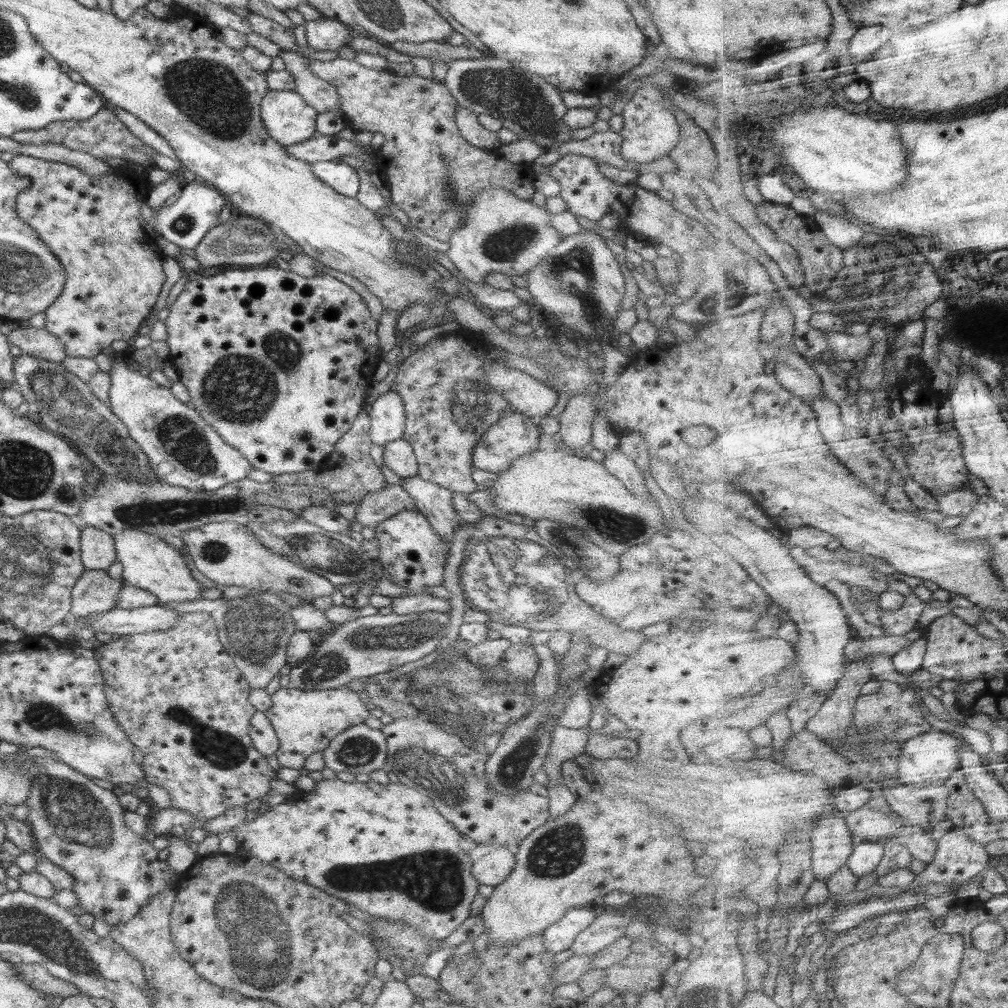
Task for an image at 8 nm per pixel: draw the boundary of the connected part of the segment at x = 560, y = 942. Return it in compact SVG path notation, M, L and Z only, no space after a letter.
M575 907L566 911L558 922L543 930L544 948L552 954L569 950L574 945L575 936L595 919L593 910Z

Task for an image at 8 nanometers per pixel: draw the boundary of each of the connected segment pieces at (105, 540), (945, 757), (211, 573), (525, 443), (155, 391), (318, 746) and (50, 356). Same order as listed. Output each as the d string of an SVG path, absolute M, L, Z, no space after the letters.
M96 528L81 530L81 560L88 570L107 568L116 561L115 540L112 535Z
M932 730L909 740L903 748L903 756L901 756L900 765L898 765L903 784L924 787L945 785L951 776L962 768L961 746L963 746L963 739L959 739L957 735L946 731Z
M223 521L220 523L203 524L200 529L188 530L182 533L184 546L188 548L190 564L194 564L197 569L218 584L218 586L242 586L242 588L253 588L259 591L270 591L271 593L288 592L294 594L301 600L312 601L319 596L331 595L336 587L324 575L314 571L315 567L310 563L290 561L286 556L278 556L270 552L266 546L262 546L256 536L244 528L242 521Z
M514 410L507 412L488 432L476 443L473 450L474 469L487 470L491 473L504 473L512 461L538 449L540 428L535 419Z
M122 359L113 361L110 376L111 411L126 425L130 438L138 443L141 451L148 457L156 479L192 491L212 492L223 488L226 484L247 478L248 473L253 470L237 448L226 444L194 407L176 399L167 387L158 385L156 381L149 376L143 376L138 370L132 370Z
M284 682L282 687L271 695L271 701L272 706L265 711L265 715L279 738L278 751L273 756L276 756L281 768L302 769L310 754L324 751L335 736L351 726L364 723L370 717L369 710L358 697L358 693L347 685L326 690L303 691Z
M20 327L6 335L7 341L18 346L22 353L40 354L46 360L61 362L67 354L57 336L44 328Z

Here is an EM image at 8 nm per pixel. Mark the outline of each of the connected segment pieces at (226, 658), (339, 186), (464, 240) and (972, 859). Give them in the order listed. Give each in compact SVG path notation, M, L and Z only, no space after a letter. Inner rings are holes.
M204 612L178 614L176 624L168 630L156 630L154 632L132 633L131 635L120 635L108 643L104 643L97 649L94 648L94 656L97 664L100 665L104 679L104 692L107 696L107 704L113 712L117 723L122 727L126 736L132 741L136 750L140 750L144 756L141 764L145 772L145 780L150 784L156 784L164 788L170 795L170 806L178 810L187 810L197 818L216 818L225 810L241 806L245 808L252 800L266 799L272 792L270 780L276 778L277 771L270 768L265 758L260 755L249 735L250 721L252 715L257 711L248 701L248 693L251 686L234 664L232 657L226 652L224 645L218 638L218 629L214 619Z
M320 161L311 164L313 173L330 188L346 196L358 194L359 177L354 167L337 161Z
M502 187L484 189L469 204L464 224L452 231L445 254L472 284L486 286L485 276L492 272L525 278L562 239L552 228L550 217L546 207L534 205Z
M954 827L938 843L939 849L935 861L930 862L928 868L918 874L916 881L963 885L990 868L993 856L988 852L987 844L972 839L966 829Z

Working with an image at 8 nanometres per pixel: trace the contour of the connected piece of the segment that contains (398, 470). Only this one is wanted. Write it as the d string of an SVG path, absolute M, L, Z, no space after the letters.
M400 438L383 446L383 462L394 474L402 479L417 476L418 464L409 442Z

